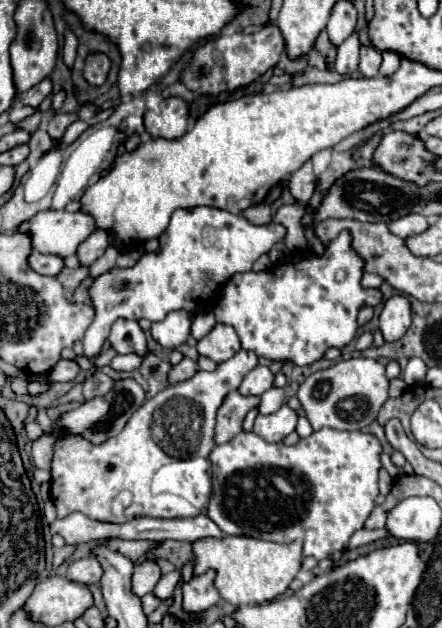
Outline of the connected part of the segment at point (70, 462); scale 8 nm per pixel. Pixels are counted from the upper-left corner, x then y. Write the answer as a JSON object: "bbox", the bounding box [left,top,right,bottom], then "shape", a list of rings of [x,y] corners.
{"bbox":[50,350,258,524],"shape":[[[240,350],[236,352],[230,360],[218,364],[218,368],[214,372],[204,372],[198,370],[190,380],[166,386],[162,392],[158,392],[154,398],[146,400],[136,412],[134,416],[126,422],[124,430],[102,442],[102,444],[90,444],[84,436],[74,436],[72,432],[60,434],[56,436],[54,442],[54,458],[52,458],[52,480],[50,480],[50,496],[52,502],[58,510],[58,518],[64,518],[72,512],[82,512],[92,520],[98,522],[116,522],[122,524],[130,518],[118,518],[112,514],[112,500],[122,492],[128,490],[134,494],[134,500],[142,504],[142,512],[138,516],[152,516],[152,518],[186,518],[194,517],[206,512],[204,508],[196,508],[192,506],[188,500],[174,496],[170,492],[162,492],[162,494],[154,494],[152,492],[152,478],[154,472],[162,466],[168,464],[170,460],[188,460],[190,456],[210,456],[212,448],[214,448],[214,424],[216,424],[216,412],[222,404],[222,400],[226,398],[228,392],[238,390],[242,378],[246,376],[246,372],[250,372],[254,366],[258,364],[258,356],[254,352],[246,352]]]}

